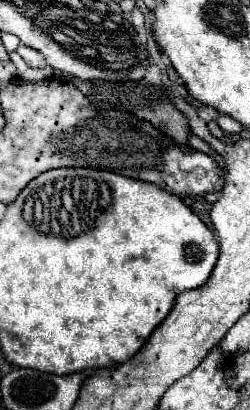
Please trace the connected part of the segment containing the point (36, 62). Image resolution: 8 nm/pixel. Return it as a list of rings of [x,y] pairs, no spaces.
[[[18,46],[16,52],[24,58],[24,62],[26,62],[30,68],[44,68],[44,66],[46,66],[44,56],[40,56],[40,52],[36,52],[36,50],[28,48],[28,46]]]

